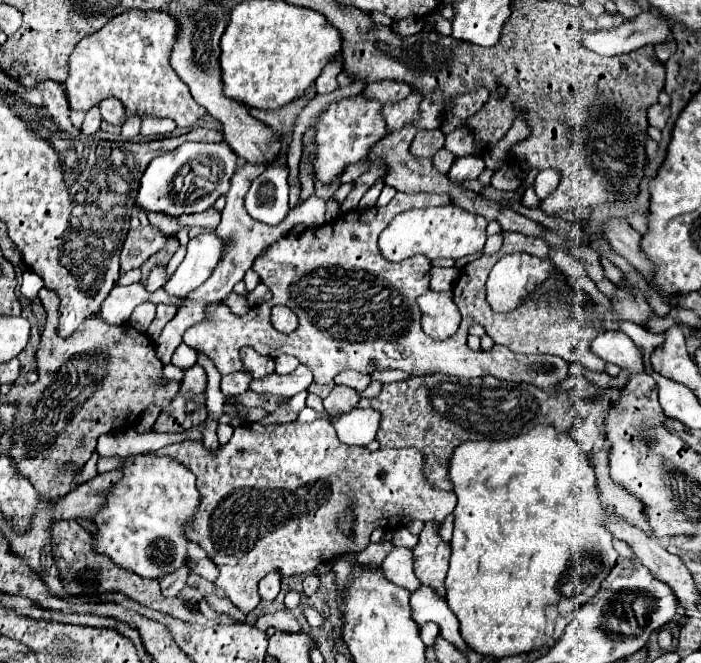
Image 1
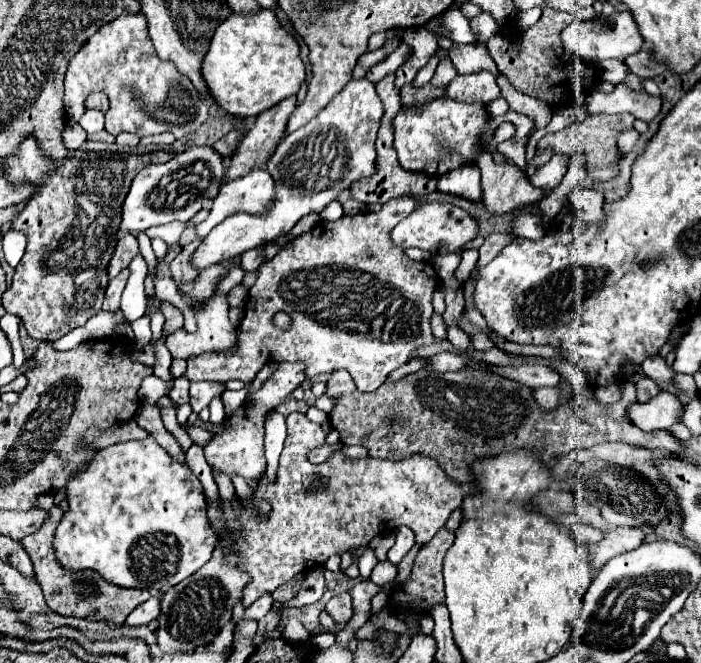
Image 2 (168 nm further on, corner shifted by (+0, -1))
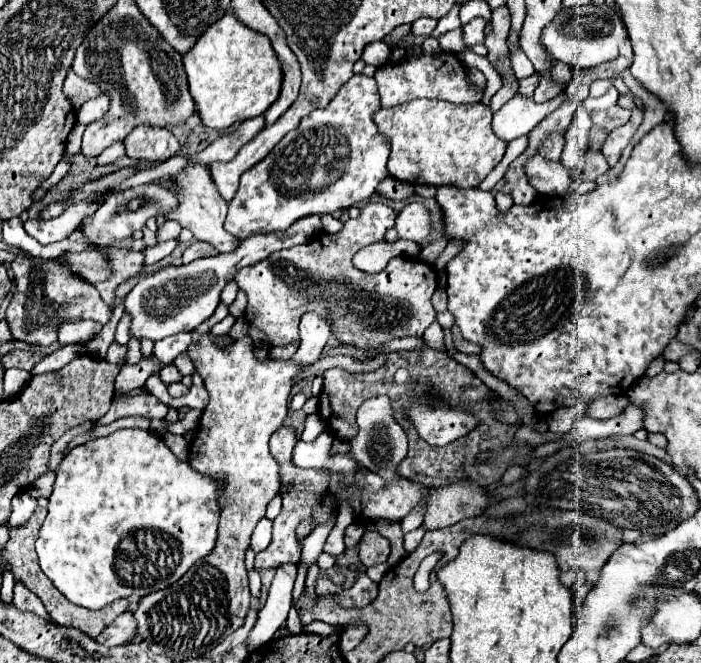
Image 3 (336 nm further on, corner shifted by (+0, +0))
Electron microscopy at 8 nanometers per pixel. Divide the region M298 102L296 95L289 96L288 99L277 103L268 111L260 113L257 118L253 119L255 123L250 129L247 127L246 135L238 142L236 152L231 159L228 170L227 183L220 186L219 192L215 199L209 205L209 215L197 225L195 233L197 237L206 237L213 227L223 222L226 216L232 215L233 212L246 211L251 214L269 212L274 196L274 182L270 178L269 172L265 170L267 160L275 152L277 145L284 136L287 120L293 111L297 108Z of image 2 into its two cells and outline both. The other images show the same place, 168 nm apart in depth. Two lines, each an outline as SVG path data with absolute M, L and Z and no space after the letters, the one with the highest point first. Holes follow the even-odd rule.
M296 95L289 96L288 99L277 103L276 106L271 107L268 111L260 113L257 118L253 119L255 123L250 129L247 127L246 135L238 142L236 152L231 159L231 164L228 170L227 181L240 179L242 176L247 175L253 170L262 170L266 168L267 160L272 153L275 152L277 145L284 136L287 120L293 111L297 108L298 102Z
M265 169L253 170L240 179L228 180L220 186L215 199L209 205L209 215L197 225L197 237L206 237L213 227L223 222L233 212L251 214L269 212L274 196L274 182Z

